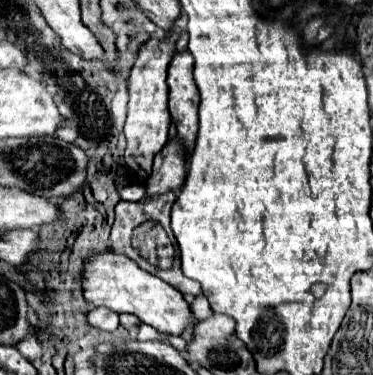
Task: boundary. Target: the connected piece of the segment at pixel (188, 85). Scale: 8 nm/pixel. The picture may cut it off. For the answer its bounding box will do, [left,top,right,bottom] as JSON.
[168,52,198,154]

